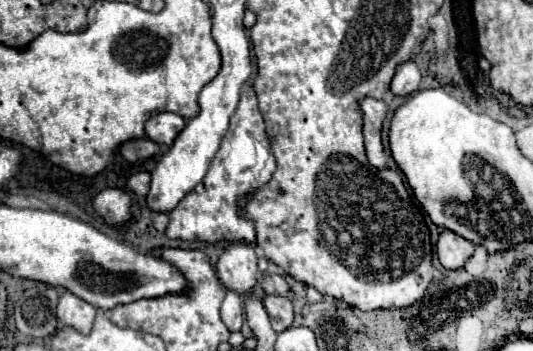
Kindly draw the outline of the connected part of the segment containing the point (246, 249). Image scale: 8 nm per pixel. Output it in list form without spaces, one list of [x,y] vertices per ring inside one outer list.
[[[234,242],[218,258],[216,272],[222,284],[236,294],[250,294],[258,278],[258,258],[252,244]]]

